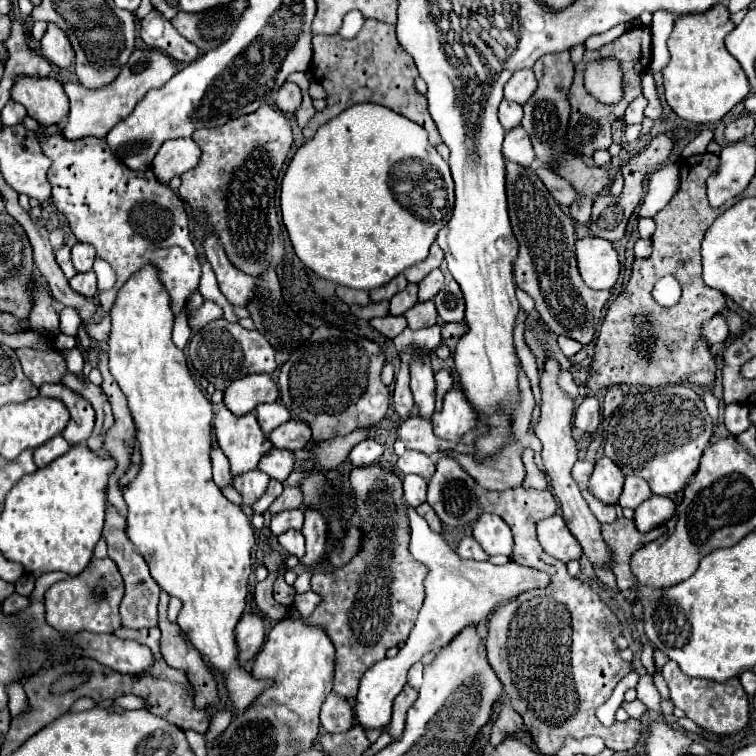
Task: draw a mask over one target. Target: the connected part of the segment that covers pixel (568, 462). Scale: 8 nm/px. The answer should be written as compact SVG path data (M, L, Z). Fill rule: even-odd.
M528 316L526 318L526 332L524 332L524 338L526 338L526 344L530 346L530 350L534 352L536 356L536 362L538 362L538 372L540 372L540 388L542 388L542 416L540 416L540 422L536 426L536 436L540 438L542 442L542 460L544 460L544 466L546 466L546 474L552 482L552 488L554 488L554 496L560 500L560 506L562 506L562 516L570 528L570 532L576 536L576 540L580 542L582 550L584 550L584 556L590 560L592 566L600 566L600 568L612 568L612 562L614 562L614 554L612 550L606 546L602 534L600 534L600 522L596 520L596 516L590 512L586 500L582 498L582 492L576 484L576 480L572 478L572 466L574 462L578 460L578 446L576 446L576 440L572 438L572 416L574 416L574 400L564 394L558 386L558 372L560 372L560 366L556 360L550 358L550 354L540 346L536 334L532 332L532 324L534 324L534 316Z

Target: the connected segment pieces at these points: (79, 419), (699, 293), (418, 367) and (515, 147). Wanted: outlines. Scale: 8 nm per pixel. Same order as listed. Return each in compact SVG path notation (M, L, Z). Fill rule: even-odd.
M44 384L40 386L40 394L48 398L58 398L66 404L70 412L70 422L64 428L62 436L66 438L68 444L84 444L94 428L94 410L90 402L84 400L82 396L76 396L64 384Z
M704 152L703 154L698 154L698 156L690 156L690 158L686 158L684 162L682 162L682 166L680 166L680 188L678 188L678 192L674 194L674 198L654 216L654 222L656 222L656 232L654 232L654 236L652 236L652 254L650 254L650 258L646 258L646 260L634 260L634 266L632 266L632 276L630 276L630 280L628 280L628 286L626 286L626 290L622 290L620 294L618 294L618 298L610 304L610 308L608 308L608 314L606 314L606 318L604 318L604 322L602 322L602 328L600 328L600 336L598 336L598 340L596 340L596 352L594 352L594 358L592 358L592 374L590 374L590 378L588 378L588 388L596 394L596 392L600 392L600 390L606 390L608 386L612 386L612 384L642 384L642 386L666 386L666 384L674 384L674 378L676 376L684 376L682 378L682 382L690 382L690 384L696 384L696 386L712 386L714 384L714 372L716 372L716 366L714 366L714 358L712 358L712 354L708 352L710 348L708 348L708 344L700 338L700 326L702 326L702 322L704 320L708 320L708 318L712 318L712 316L716 316L720 310L724 310L726 308L726 302L724 302L724 294L722 292L718 292L718 290L712 290L712 288L708 288L706 284L704 284L704 280L702 280L702 260L700 260L700 242L702 242L702 238L704 238L704 232L710 228L710 224L718 218L718 214L722 214L728 206L724 206L724 208L712 208L710 204L708 204L708 200L706 200L706 178L710 176L717 168L719 164L719 156L714 153ZM666 274L672 274L672 276L676 276L678 278L678 282L680 282L680 286L682 286L682 298L680 298L680 302L674 306L674 308L662 308L662 306L658 306L656 302L654 302L654 298L652 298L652 286L654 286L654 282L658 280L658 278L662 278L662 276L666 276Z
M414 362L412 364L412 394L414 394L414 402L418 408L418 416L430 420L430 416L434 414L434 372L430 368L430 362Z
M522 126L506 132L506 138L504 138L504 146L502 146L502 154L506 160L510 162L516 162L520 166L530 166L532 160L534 160L534 150L532 150L532 144L530 144L530 138L526 134L526 130Z

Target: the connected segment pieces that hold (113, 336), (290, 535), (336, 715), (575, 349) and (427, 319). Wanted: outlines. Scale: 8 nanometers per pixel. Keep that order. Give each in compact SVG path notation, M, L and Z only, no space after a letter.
M146 264L142 270L132 274L118 290L114 306L110 308L110 320L110 372L128 398L128 406L138 428L138 442L142 454L140 472L124 492L124 500L128 504L126 534L150 566L150 574L158 582L158 586L170 596L178 596L182 600L178 626L188 636L192 646L206 658L206 662L220 672L220 682L228 690L234 710L242 714L272 684L272 680L252 678L252 674L244 670L244 666L238 662L238 644L234 632L246 606L248 578L252 574L250 552L256 544L256 538L252 524L242 508L232 504L212 480L212 404L192 380L184 352L178 350L172 342L174 312L170 308L170 294L162 286L158 278L158 268L154 264Z
M288 530L286 534L280 534L278 536L278 542L280 542L280 546L288 552L288 554L292 554L292 556L296 556L296 558L302 558L304 556L304 536L302 536L302 532L298 532L298 530Z
M330 692L326 696L326 702L322 704L320 724L330 734L348 732L354 726L354 708L346 698L342 698L336 692Z
M558 336L558 346L560 346L560 350L564 352L566 358L572 358L574 354L578 354L582 350L580 342L576 342L572 338L564 338L564 336Z
M432 300L422 302L422 304L418 302L404 316L408 320L408 328L412 328L412 330L428 328L428 326L434 326L438 322L438 312L436 312L436 306Z

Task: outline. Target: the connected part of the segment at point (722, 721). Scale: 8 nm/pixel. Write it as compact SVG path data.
M668 660L662 668L662 674L668 682L670 688L670 698L676 708L684 710L684 714L696 722L700 728L720 734L720 736L730 736L738 734L748 728L750 722L750 702L748 694L740 686L738 678L732 678L732 682L708 682L704 678L690 678L686 676L680 666L672 660Z

